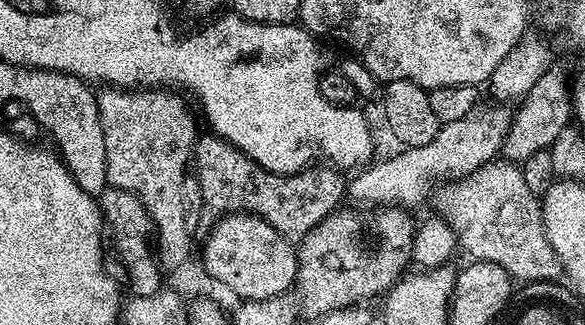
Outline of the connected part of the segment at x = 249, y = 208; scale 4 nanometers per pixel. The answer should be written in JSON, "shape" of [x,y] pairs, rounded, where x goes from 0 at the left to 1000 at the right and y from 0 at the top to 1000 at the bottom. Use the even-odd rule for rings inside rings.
{"shape":[[[368,412],[337,415],[328,455],[326,514],[335,529],[335,578],[349,625],[349,665],[356,683],[368,683],[391,652],[426,652],[468,695],[475,720],[511,745],[562,655],[583,637],[591,603],[591,542],[573,511],[528,511],[515,529],[484,542],[455,523],[434,498],[434,486],[407,462]]]}

